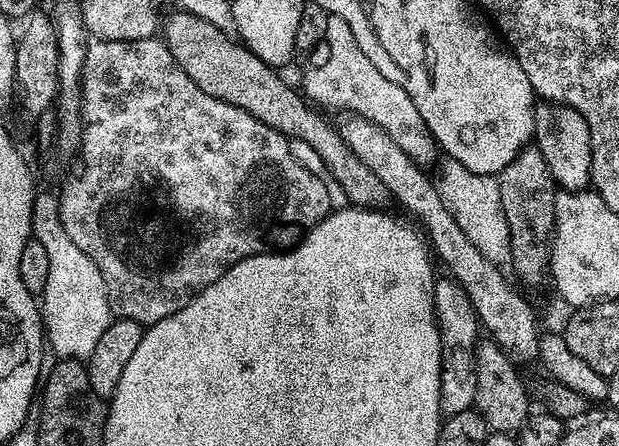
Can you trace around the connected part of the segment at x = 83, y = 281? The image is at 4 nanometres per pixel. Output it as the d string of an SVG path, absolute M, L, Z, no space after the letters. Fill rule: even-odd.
M54 192L36 194L31 232L32 238L49 254L48 282L40 302L46 342L60 360L82 360L91 353L113 320L100 269L66 233L61 222L59 198Z

